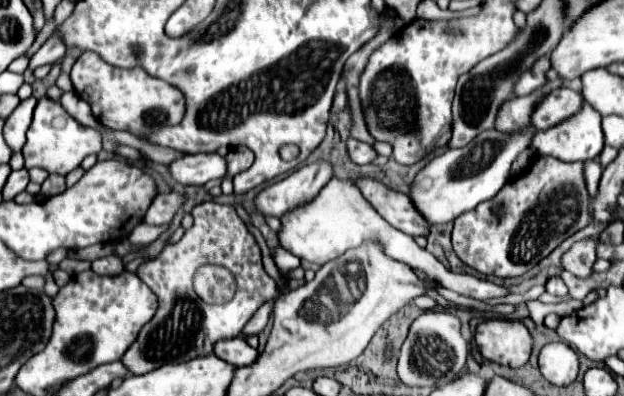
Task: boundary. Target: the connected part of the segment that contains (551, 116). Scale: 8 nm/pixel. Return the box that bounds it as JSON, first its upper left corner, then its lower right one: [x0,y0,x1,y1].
[531,87,583,131]

